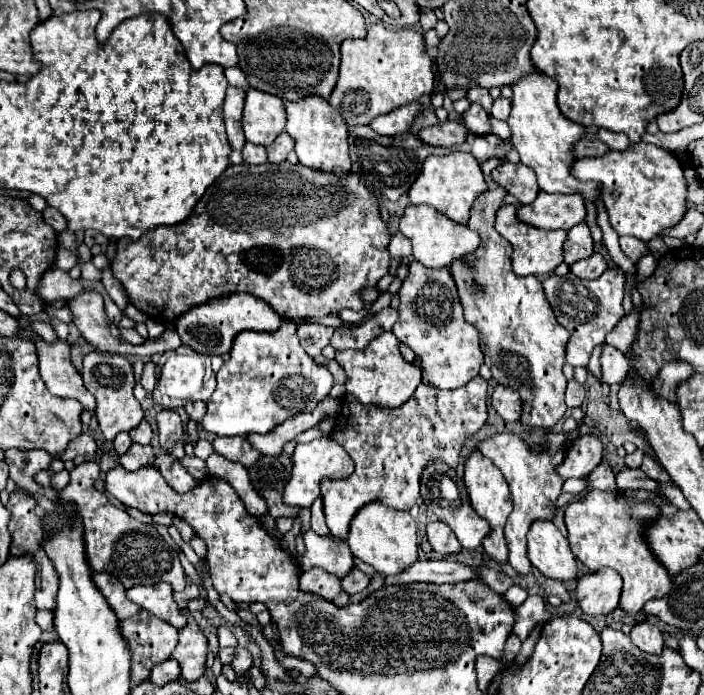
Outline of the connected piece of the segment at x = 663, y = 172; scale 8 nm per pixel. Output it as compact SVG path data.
M645 141L633 143L625 151L607 151L603 157L577 159L577 161L573 161L573 177L577 177L579 181L597 181L601 185L601 189L605 189L605 193L601 193L601 199L607 207L609 223L619 235L631 235L641 241L649 241L649 239L657 237L663 229L677 225L687 211L687 207L685 207L687 185L685 185L681 161L671 151L645 143Z

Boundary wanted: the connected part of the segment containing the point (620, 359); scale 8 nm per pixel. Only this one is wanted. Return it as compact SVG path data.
M603 345L603 353L601 353L601 379L605 385L615 385L625 381L629 371L629 361L627 357L611 347L611 345Z

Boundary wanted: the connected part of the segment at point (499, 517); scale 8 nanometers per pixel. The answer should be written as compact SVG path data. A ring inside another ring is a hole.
M473 449L473 451L467 455L467 459L465 459L463 483L465 483L465 487L467 487L467 493L469 493L469 499L471 499L473 509L477 511L477 515L481 515L483 519L487 519L489 525L491 525L491 535L483 541L483 549L485 549L487 555L493 557L495 561L505 563L507 557L509 557L509 547L507 547L507 541L505 541L505 535L503 535L503 527L505 527L505 521L507 521L507 517L509 517L513 505L511 505L509 487L505 485L505 479L501 477L501 471L499 471L479 449Z

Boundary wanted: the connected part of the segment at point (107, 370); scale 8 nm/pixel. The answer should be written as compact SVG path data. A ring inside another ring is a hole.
M91 351L83 359L83 383L85 387L95 395L97 399L97 409L95 409L95 419L99 423L99 429L107 441L113 441L117 433L121 431L131 431L137 427L143 419L143 409L139 401L133 397L133 387L135 387L135 377L133 377L133 367L123 355L109 355L101 351Z

